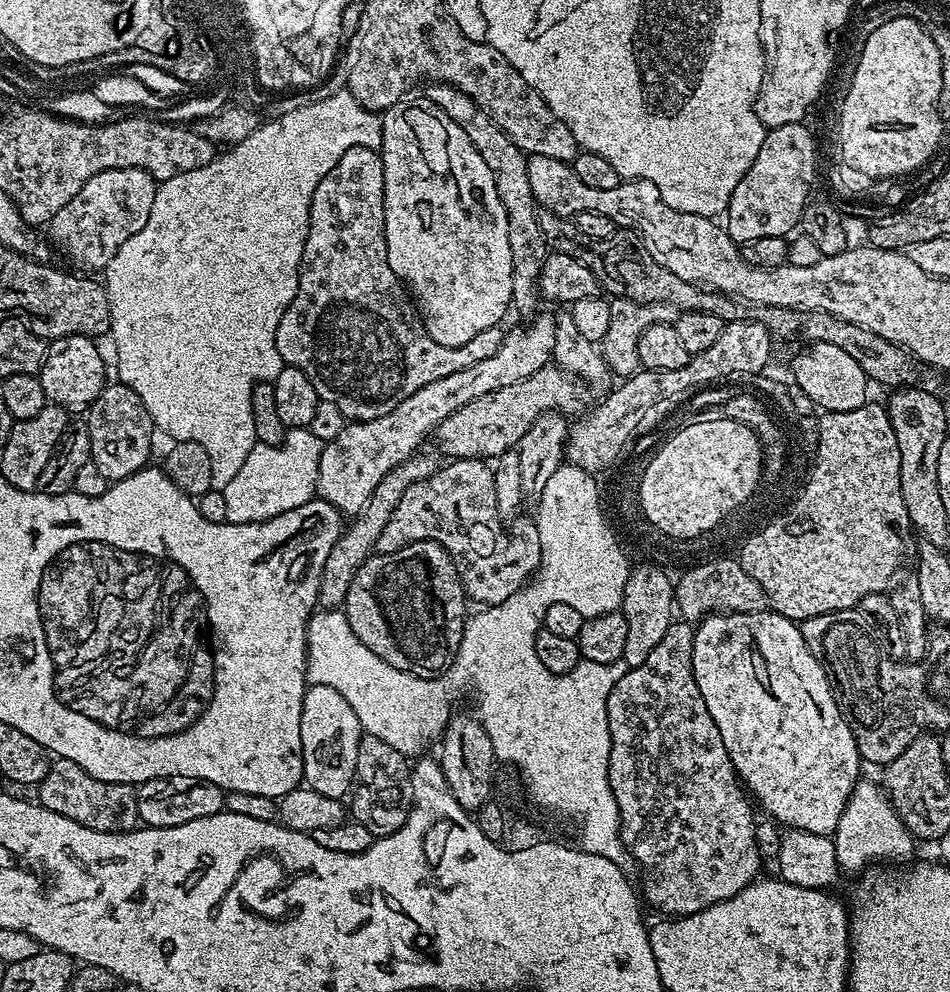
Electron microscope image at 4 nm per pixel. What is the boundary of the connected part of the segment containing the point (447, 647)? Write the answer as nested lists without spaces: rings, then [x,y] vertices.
[[[423,540],[422,542],[408,544],[402,550],[391,552],[390,554],[373,554],[368,557],[366,562],[362,562],[362,566],[354,574],[354,582],[350,582],[350,590],[344,599],[342,611],[345,618],[350,622],[350,630],[354,630],[354,634],[358,634],[358,638],[362,643],[364,643],[364,645],[370,650],[374,650],[374,654],[378,654],[378,658],[382,658],[390,666],[394,666],[403,672],[409,672],[410,674],[421,676],[427,680],[435,680],[436,677],[443,676],[456,660],[458,646],[462,642],[464,621],[466,619],[464,604],[466,605],[464,587],[460,581],[460,575],[456,569],[456,564],[452,561],[452,555],[450,555],[450,553],[438,542],[434,542],[433,540]]]

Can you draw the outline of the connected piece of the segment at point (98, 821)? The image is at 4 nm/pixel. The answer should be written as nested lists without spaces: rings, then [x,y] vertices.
[[[56,758],[49,763],[48,776],[39,784],[38,792],[38,802],[46,806],[46,810],[54,810],[54,814],[62,814],[62,818],[74,818],[74,822],[90,830],[130,832],[140,824],[136,788],[133,785],[102,782],[69,760]]]

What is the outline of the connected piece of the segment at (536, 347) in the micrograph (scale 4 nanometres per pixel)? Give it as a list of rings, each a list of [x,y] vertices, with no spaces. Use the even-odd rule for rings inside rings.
[[[552,314],[539,316],[529,319],[525,323],[529,323],[525,328],[516,328],[513,332],[505,331],[502,346],[498,346],[498,350],[494,350],[490,358],[482,358],[482,362],[474,362],[454,374],[446,374],[446,378],[438,378],[438,382],[430,382],[430,386],[422,386],[422,390],[414,390],[414,394],[398,402],[398,406],[394,406],[390,414],[382,414],[382,418],[373,420],[345,423],[342,434],[325,443],[316,483],[319,499],[330,502],[342,514],[361,512],[370,502],[378,482],[382,482],[382,478],[386,478],[390,470],[394,470],[411,456],[417,455],[421,451],[420,443],[427,438],[428,432],[433,433],[439,429],[440,423],[450,418],[454,410],[462,410],[466,402],[474,402],[474,398],[482,398],[482,394],[490,394],[490,390],[502,390],[502,386],[514,386],[514,382],[522,382],[522,378],[530,378],[530,374],[549,367],[553,359],[556,317]]]

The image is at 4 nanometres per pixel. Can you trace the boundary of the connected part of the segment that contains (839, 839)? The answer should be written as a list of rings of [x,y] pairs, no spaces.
[[[867,778],[861,779],[854,786],[846,802],[846,810],[842,810],[842,818],[838,818],[834,839],[836,861],[845,873],[856,872],[866,867],[871,860],[904,860],[911,854],[914,845],[914,838],[894,810],[888,793],[877,781],[875,784]]]

